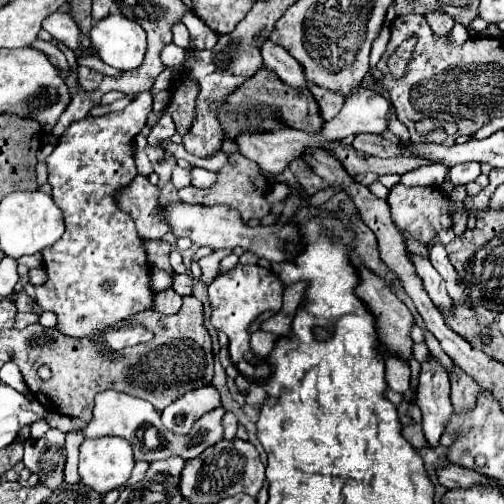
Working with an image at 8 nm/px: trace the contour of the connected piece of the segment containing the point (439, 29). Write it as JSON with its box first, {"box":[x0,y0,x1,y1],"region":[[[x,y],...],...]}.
{"box":[426,11,454,35],"region":[[[442,11],[426,13],[426,19],[428,19],[430,27],[432,27],[438,35],[440,35],[440,33],[448,33],[448,31],[452,31],[452,27],[454,27],[454,19],[448,17],[448,15],[442,13]]]}

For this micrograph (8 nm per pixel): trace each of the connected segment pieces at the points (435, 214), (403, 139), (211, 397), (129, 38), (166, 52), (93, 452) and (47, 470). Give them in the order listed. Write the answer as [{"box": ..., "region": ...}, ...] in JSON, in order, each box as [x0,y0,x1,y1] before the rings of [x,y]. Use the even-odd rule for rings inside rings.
[{"box":[388,185,452,243],"region":[[[396,185],[390,189],[388,205],[394,225],[424,243],[430,243],[440,229],[452,225],[452,219],[446,213],[448,203],[436,187]]]},{"box":[390,117,410,145],"region":[[[392,117],[392,119],[390,119],[390,131],[398,137],[400,145],[410,145],[410,135],[408,135],[408,129],[406,129],[406,125],[402,125],[396,117]]]},{"box":[162,385,220,433],"region":[[[212,385],[190,389],[190,393],[184,393],[178,401],[174,401],[162,411],[162,423],[170,431],[190,433],[192,425],[206,411],[216,409],[218,405],[220,405],[220,393]]]},{"box":[90,15,146,71],"region":[[[108,15],[90,29],[90,47],[106,65],[132,71],[140,67],[146,53],[146,33],[124,15]]]},{"box":[160,43,185,68],"region":[[[170,43],[166,45],[162,50],[160,55],[161,61],[168,68],[180,67],[185,61],[185,52],[185,49],[178,47],[174,43]]]},{"box":[80,437,132,495],"region":[[[122,437],[84,439],[80,447],[80,479],[100,495],[126,485],[132,467],[130,443]]]},{"box":[22,429,64,487],"region":[[[48,429],[40,439],[28,439],[24,445],[22,463],[40,477],[40,483],[58,487],[64,481],[64,433],[60,429]]]}]

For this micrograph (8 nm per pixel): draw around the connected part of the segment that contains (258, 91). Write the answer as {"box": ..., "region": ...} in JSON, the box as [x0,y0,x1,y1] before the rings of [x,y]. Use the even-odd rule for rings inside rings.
{"box":[218,67,324,141],"region":[[[260,67],[258,73],[254,73],[254,77],[242,83],[218,107],[218,121],[222,125],[224,139],[232,139],[232,141],[236,141],[236,137],[246,131],[248,133],[278,131],[278,119],[282,121],[282,125],[300,129],[306,133],[316,133],[324,125],[312,93],[308,89],[290,89],[268,67]]]}

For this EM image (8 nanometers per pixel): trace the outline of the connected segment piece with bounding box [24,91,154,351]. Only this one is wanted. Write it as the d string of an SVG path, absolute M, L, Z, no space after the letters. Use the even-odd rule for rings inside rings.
M140 93L134 101L130 101L128 109L120 113L110 113L93 117L88 115L82 121L70 123L70 127L60 135L52 155L46 159L48 163L48 183L52 185L52 199L64 213L66 233L62 239L50 249L42 251L44 271L48 275L44 285L28 283L24 290L44 311L52 311L58 317L56 329L74 339L90 339L94 343L104 345L104 349L120 351L124 347L146 343L154 337L144 327L138 325L114 325L118 321L128 321L132 315L142 313L154 307L154 293L150 289L150 263L146 259L146 249L142 237L138 237L136 225L128 213L118 207L116 195L120 189L130 185L136 171L134 161L134 137L146 125L146 117L152 111L152 95ZM104 281L112 281L110 287L102 287Z

